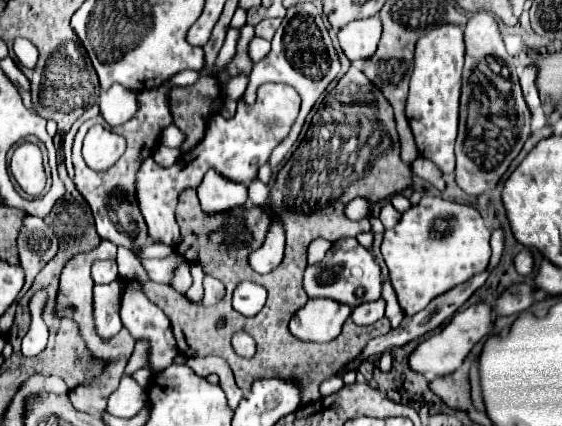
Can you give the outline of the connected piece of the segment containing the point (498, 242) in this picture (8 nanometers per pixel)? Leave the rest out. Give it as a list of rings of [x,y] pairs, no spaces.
[[[494,230],[492,238],[490,238],[490,246],[492,246],[492,256],[490,256],[490,264],[488,264],[488,272],[492,272],[496,268],[496,264],[500,262],[502,256],[502,248],[504,248],[504,236],[502,230]]]

